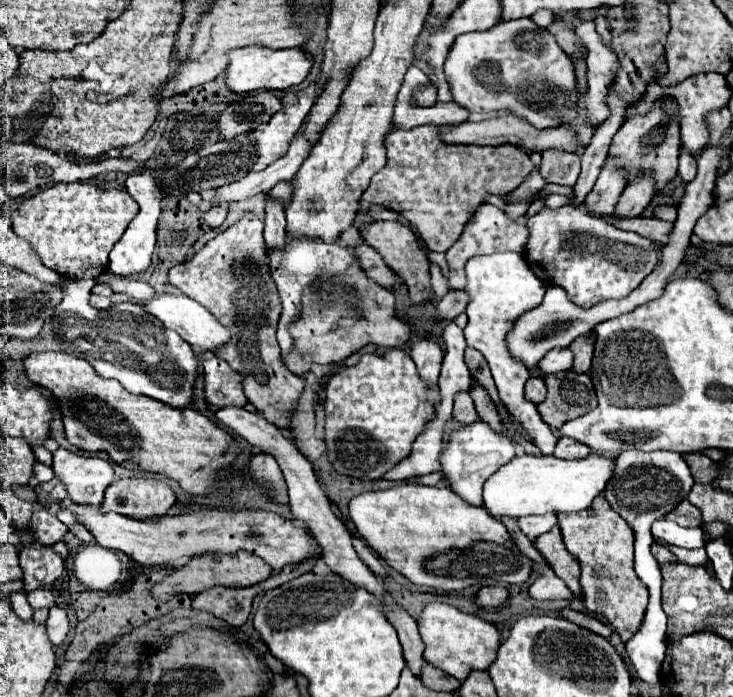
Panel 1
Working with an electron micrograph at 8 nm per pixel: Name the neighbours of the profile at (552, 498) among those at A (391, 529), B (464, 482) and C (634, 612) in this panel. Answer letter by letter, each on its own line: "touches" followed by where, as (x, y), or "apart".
A: touches (490, 513)
B: touches (492, 475)
C: touches (582, 509)

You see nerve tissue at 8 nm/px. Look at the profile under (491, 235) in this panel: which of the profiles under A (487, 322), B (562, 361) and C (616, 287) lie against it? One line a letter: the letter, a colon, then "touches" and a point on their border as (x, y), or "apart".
A: touches (482, 255)
B: apart
C: touches (528, 235)

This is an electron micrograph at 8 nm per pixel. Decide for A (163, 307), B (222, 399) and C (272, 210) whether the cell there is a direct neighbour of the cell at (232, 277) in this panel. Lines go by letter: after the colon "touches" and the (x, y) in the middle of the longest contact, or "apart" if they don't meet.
A: touches (214, 318)
B: touches (237, 371)
C: touches (263, 238)

